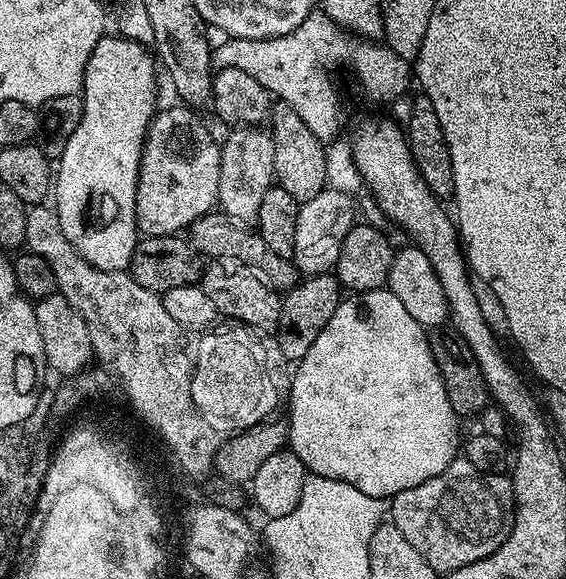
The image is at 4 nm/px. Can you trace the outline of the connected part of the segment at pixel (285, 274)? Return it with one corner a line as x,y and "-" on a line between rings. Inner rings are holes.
215,210
199,218
190,225
188,240
195,253
203,257
210,256
206,258
211,261
248,265
249,268
253,268
255,272
265,277
279,294
285,293
299,283
300,273
294,267
291,258
280,258
280,254
268,250
268,246
264,246
264,238
260,238
257,231
247,221
232,218
227,212

